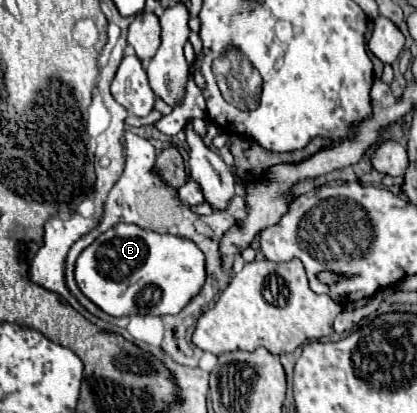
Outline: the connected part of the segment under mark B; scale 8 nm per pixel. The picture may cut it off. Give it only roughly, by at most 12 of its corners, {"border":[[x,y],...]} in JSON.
{"border":[[117,224],[77,260],[109,316],[177,314],[205,284],[195,242]]}

